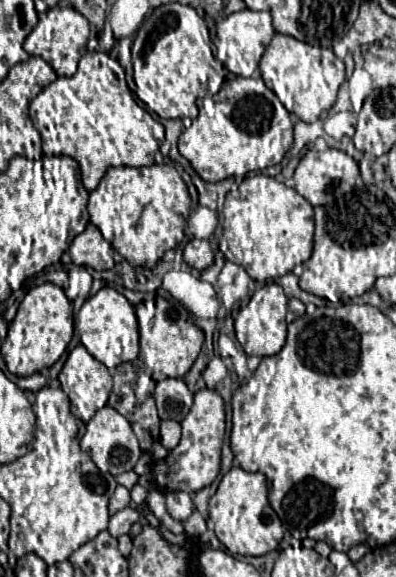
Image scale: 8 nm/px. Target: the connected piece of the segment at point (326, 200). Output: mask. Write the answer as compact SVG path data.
M327 148L325 152L309 150L301 158L293 180L295 180L295 190L305 200L309 200L313 206L325 206L325 204L333 204L333 200L337 200L339 196L345 196L345 192L351 192L357 176L359 176L359 166L351 156L347 156L341 150Z

